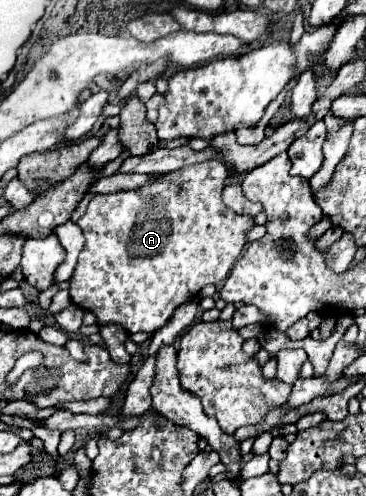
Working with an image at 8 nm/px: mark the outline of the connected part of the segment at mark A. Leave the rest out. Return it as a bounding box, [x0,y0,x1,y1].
[68,160,254,334]

